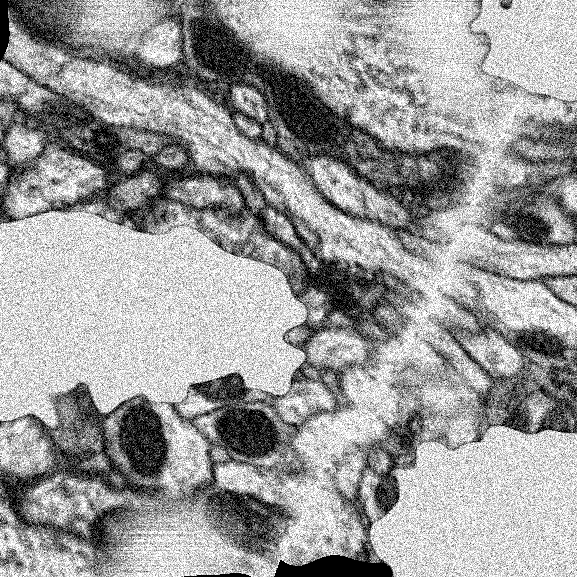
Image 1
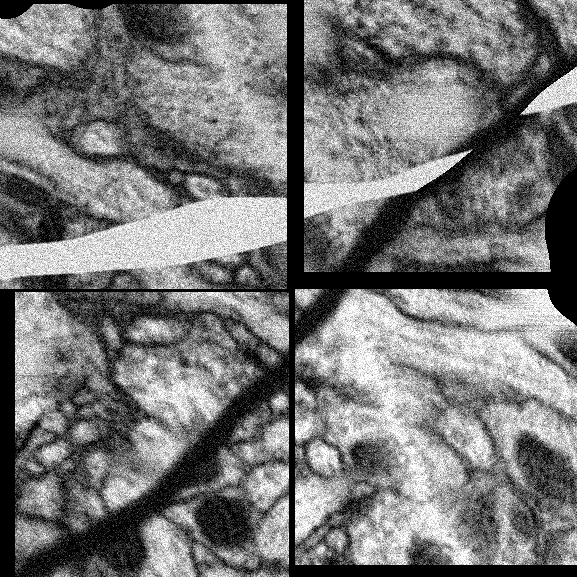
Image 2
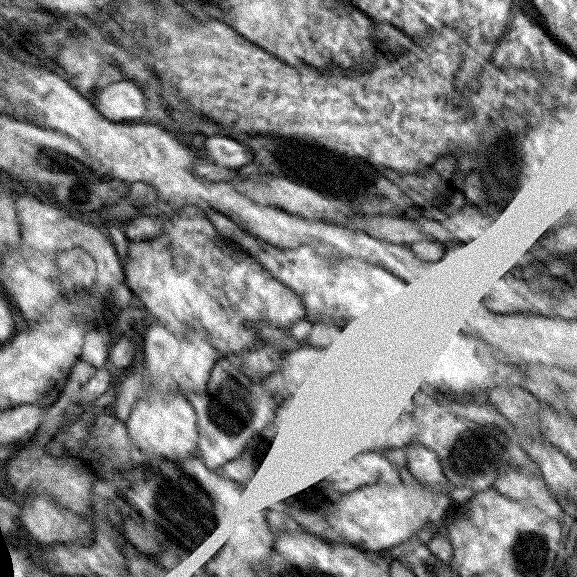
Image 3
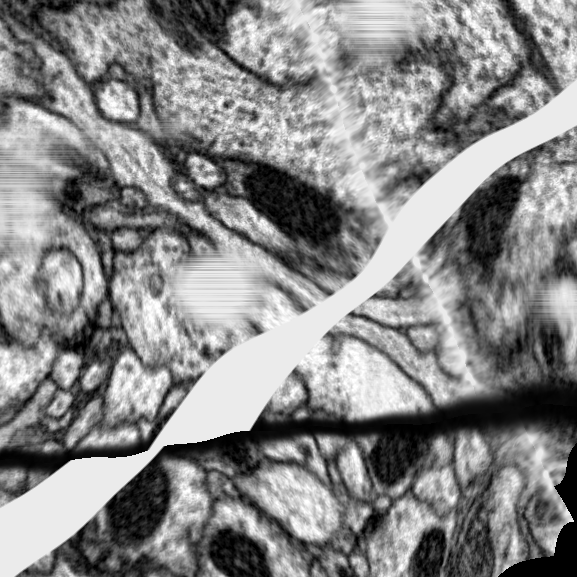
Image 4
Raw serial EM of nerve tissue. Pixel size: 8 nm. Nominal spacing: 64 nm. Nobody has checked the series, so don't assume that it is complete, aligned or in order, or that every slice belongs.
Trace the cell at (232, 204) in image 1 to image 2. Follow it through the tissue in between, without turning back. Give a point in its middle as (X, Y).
(144, 331)

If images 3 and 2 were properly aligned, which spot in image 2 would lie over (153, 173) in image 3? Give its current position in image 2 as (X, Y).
(131, 212)

